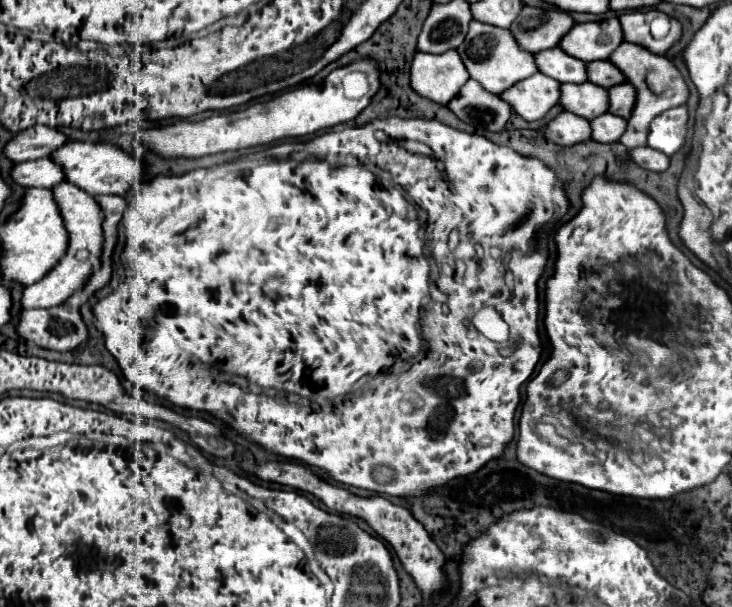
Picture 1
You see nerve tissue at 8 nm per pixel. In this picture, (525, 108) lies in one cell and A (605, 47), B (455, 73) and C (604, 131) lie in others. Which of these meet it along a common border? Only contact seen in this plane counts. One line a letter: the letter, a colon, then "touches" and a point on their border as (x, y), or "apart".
A: apart
B: apart
C: apart

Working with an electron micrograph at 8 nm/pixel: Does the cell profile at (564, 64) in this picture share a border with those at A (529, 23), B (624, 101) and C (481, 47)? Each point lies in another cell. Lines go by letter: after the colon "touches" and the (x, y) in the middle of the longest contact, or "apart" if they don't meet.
A: touches (546, 49)
B: apart
C: touches (535, 62)

